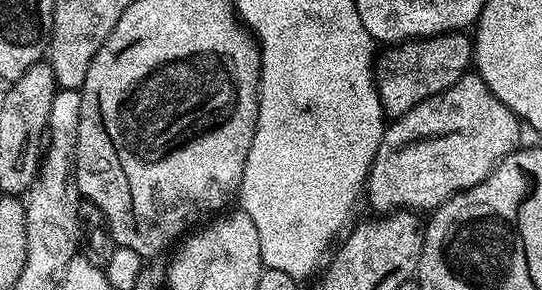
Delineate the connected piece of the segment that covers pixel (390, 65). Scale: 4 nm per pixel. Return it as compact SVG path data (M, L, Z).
M463 31L408 39L384 49L374 62L373 76L383 112L391 119L404 117L417 103L453 87L473 65L473 41Z

